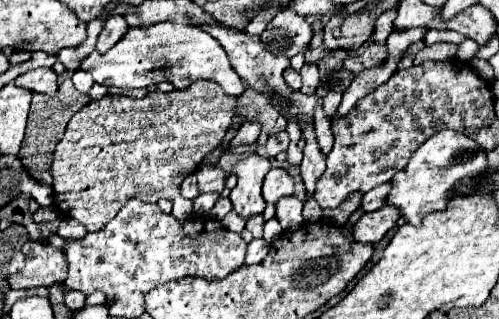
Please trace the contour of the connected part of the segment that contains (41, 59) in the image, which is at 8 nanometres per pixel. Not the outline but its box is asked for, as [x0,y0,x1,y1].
[32,53,56,69]

